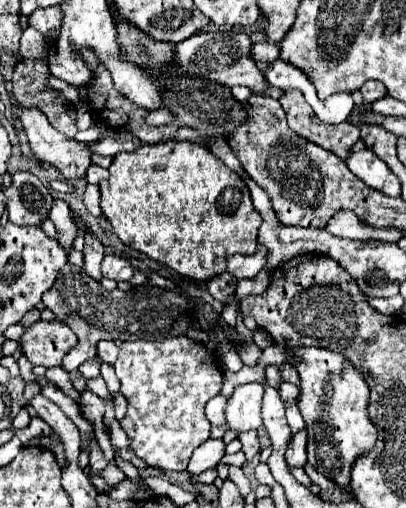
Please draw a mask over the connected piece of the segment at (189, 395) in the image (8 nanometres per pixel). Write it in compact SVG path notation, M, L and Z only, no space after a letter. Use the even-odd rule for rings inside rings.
M186 336L158 342L134 340L120 344L114 368L122 384L120 392L128 400L128 412L120 426L130 438L134 454L158 470L186 470L192 452L210 438L204 406L222 388L218 358L204 344Z

